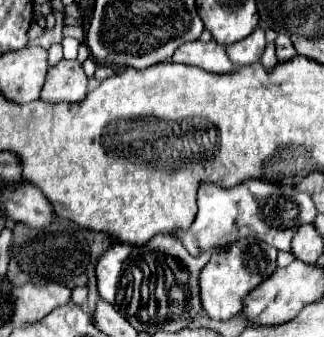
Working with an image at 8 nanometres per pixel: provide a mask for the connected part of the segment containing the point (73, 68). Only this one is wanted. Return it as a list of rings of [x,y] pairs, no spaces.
[[[61,60],[47,72],[47,82],[41,90],[45,102],[81,102],[87,88],[87,76],[79,60]]]

